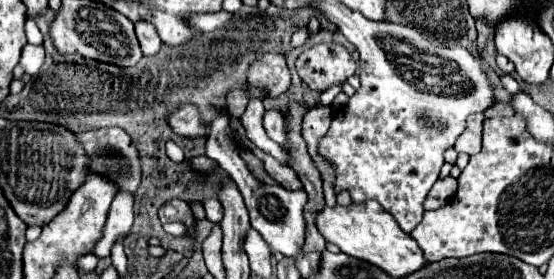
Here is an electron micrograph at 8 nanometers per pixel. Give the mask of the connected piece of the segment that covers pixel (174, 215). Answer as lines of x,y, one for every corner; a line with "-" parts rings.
170,200
168,204
162,204
162,208
158,210
160,222
164,224
164,220
168,222
182,222
186,226
186,232
194,232
196,230
196,218
188,206
188,202
184,200

